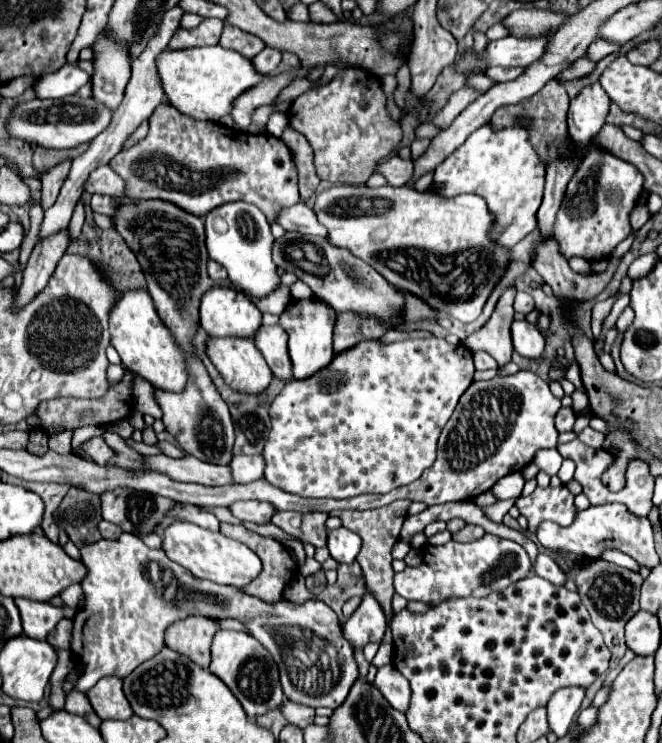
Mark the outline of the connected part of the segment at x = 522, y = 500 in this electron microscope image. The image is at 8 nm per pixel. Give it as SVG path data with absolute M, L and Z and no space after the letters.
M566 485L548 487L536 491L528 497L518 497L516 501L520 513L528 519L528 531L536 533L536 527L542 521L554 521L558 525L570 525L576 515L574 495Z

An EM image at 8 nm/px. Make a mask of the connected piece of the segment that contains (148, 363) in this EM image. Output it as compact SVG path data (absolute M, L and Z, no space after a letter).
M126 289L122 297L110 309L110 335L112 345L118 351L122 365L150 381L158 389L182 391L186 385L186 363L184 355L174 343L170 329L158 317L152 297L146 289Z

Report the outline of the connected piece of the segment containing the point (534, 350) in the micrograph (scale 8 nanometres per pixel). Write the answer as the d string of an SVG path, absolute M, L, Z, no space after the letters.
M514 321L512 323L512 341L514 349L528 359L540 359L544 353L544 335L528 321Z

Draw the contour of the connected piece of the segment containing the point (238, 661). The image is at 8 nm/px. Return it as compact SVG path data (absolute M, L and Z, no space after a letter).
M220 629L214 635L210 671L228 685L228 689L240 701L240 705L244 707L244 711L250 719L254 719L274 707L280 707L280 703L284 701L284 693L280 687L280 679L278 679L278 667L276 667L272 655L264 649L264 645L260 641L256 641L252 635L248 635L244 631Z

